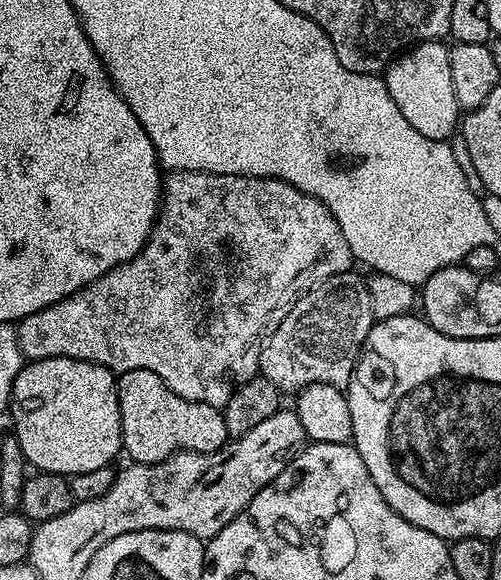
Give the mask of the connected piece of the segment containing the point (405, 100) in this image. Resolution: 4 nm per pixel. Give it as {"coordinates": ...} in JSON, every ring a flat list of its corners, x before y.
{"coordinates":[[425,40,396,56,385,69,389,98,397,102,397,110,401,110,405,122,409,122,417,134,425,134,430,140,447,140,461,120,461,109,453,90,453,74,449,74,451,54,445,45,443,40]]}

